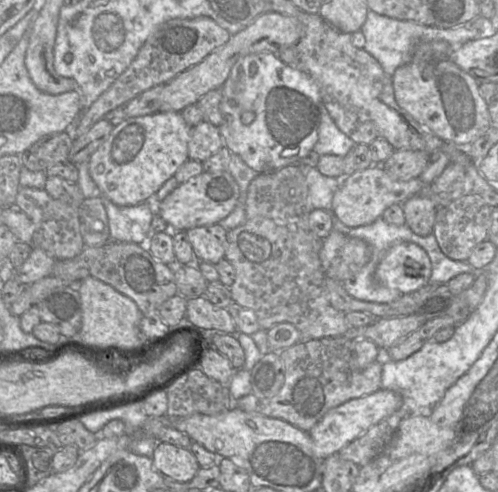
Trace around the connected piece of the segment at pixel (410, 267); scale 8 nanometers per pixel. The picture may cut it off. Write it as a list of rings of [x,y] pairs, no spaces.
[[[400,242],[391,246],[376,270],[376,281],[402,294],[414,292],[429,282],[431,261],[427,252],[413,242]]]

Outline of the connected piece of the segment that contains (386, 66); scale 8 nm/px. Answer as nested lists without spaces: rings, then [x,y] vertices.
[[[369,10],[360,31],[365,37],[365,45],[363,49],[379,62],[387,75],[392,77],[398,67],[403,66],[412,60],[415,48],[419,43],[443,40],[449,43],[454,49],[454,47],[460,47],[470,40],[477,39],[477,34],[480,32],[480,29],[467,29],[464,25],[448,29],[425,26],[414,21],[399,20],[380,15]]]

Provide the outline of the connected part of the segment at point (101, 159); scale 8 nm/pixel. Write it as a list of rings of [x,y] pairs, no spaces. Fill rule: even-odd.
[[[181,112],[126,118],[90,156],[90,176],[101,193],[118,206],[145,202],[189,159],[190,132]]]

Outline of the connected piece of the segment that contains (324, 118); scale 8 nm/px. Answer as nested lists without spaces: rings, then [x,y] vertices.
[[[321,104],[321,123],[318,140],[313,150],[321,155],[336,155],[344,157],[356,143],[344,134],[329,115],[324,104]]]

